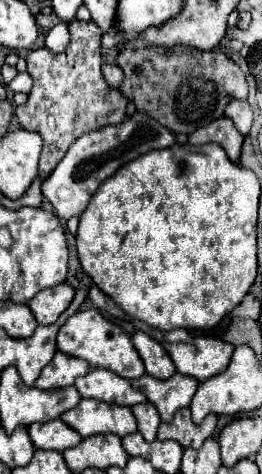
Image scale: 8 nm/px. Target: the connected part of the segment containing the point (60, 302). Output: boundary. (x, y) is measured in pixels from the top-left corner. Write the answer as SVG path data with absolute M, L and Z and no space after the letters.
M60 283L52 289L42 289L40 293L36 293L36 297L32 297L28 307L32 309L40 325L52 325L68 309L72 299L74 287L70 287L68 283Z

